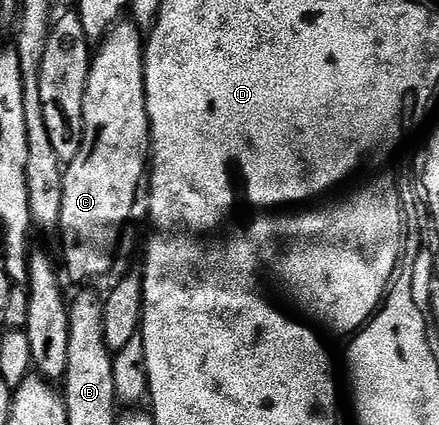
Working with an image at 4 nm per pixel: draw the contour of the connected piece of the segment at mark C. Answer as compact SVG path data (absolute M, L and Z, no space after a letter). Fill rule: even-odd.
M124 18L108 29L88 66L88 81L82 98L80 139L76 153L63 169L61 220L58 236L64 239L64 264L72 280L107 277L121 229L129 223L140 179L146 176L146 153L150 148L148 111L144 109L144 42L141 29Z

